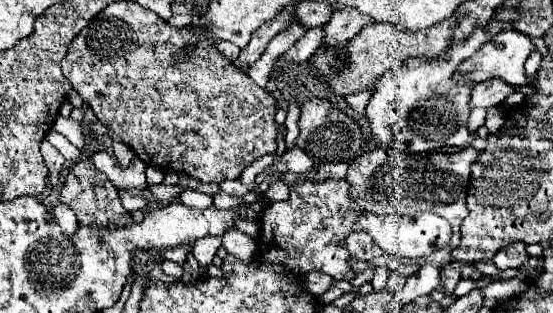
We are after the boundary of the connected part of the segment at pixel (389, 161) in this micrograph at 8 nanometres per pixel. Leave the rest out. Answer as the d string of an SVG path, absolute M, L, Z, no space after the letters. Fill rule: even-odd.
M473 146L459 150L459 152L427 152L425 156L421 154L409 154L409 152L397 152L397 150L375 150L375 152L365 152L359 156L347 170L347 180L351 182L349 196L365 210L371 210L373 214L409 214L409 212L437 212L441 218L445 218L451 228L453 228L453 244L455 248L459 244L459 226L463 218L467 216L467 206L465 206L465 196L467 196L467 184L471 176L471 164L477 162L477 156L481 152L475 150Z

